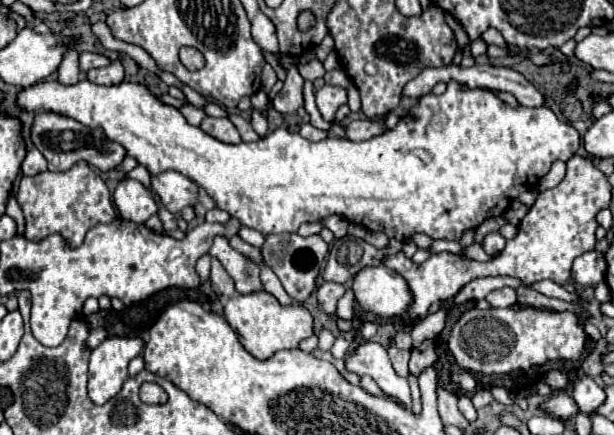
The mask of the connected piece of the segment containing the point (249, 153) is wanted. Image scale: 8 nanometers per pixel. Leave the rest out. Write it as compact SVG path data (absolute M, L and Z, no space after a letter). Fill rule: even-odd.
M84 78L66 86L58 80L46 80L22 88L16 94L16 106L24 112L44 110L70 116L92 130L102 128L108 140L118 142L126 154L146 166L152 176L166 170L182 172L204 188L220 210L226 210L230 216L238 218L242 226L254 228L264 236L296 232L300 224L320 222L338 214L348 222L360 224L366 230L384 232L388 238L400 242L414 234L458 242L466 230L478 228L484 220L504 214L504 210L510 208L510 200L532 190L554 160L566 162L580 146L578 132L570 124L560 122L550 108L520 106L514 110L490 90L462 90L456 82L450 82L442 96L422 96L420 102L408 110L412 116L400 118L394 128L364 142L346 138L310 142L298 132L276 128L258 142L224 144L202 132L198 126L188 124L176 108L162 104L144 84L134 82L100 86Z

